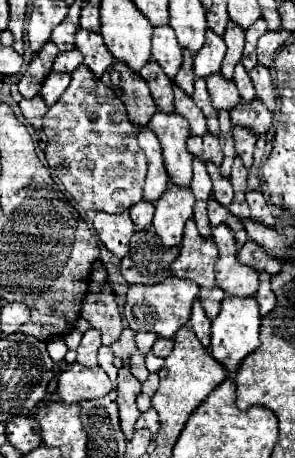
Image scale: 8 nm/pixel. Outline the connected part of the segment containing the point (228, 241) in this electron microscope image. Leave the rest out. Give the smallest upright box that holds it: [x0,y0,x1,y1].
[212,224,258,296]

